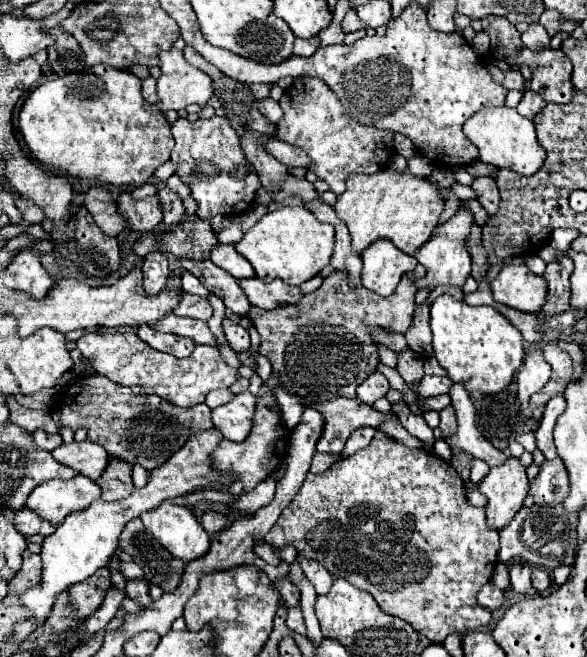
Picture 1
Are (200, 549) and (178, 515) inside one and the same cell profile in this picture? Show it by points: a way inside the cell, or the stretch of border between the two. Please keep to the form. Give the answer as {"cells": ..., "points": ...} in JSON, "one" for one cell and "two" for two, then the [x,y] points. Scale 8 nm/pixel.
{"cells":"one","points":[[191,530]]}

